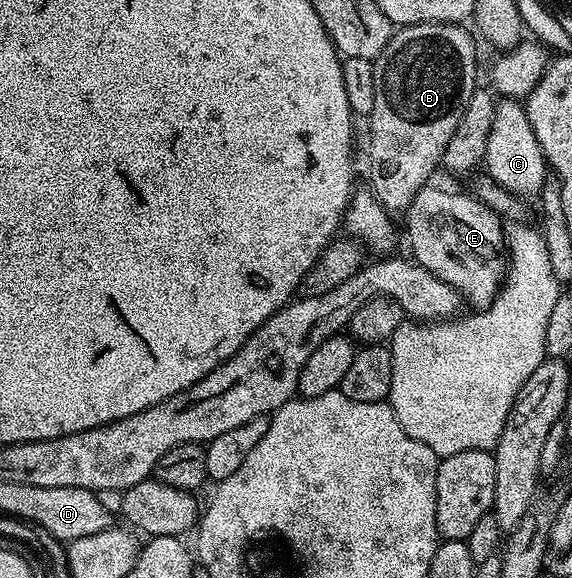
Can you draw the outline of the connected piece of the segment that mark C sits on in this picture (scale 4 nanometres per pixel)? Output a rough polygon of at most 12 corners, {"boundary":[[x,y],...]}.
{"boundary":[[497,99],[483,167],[513,195],[545,187],[528,109]]}

